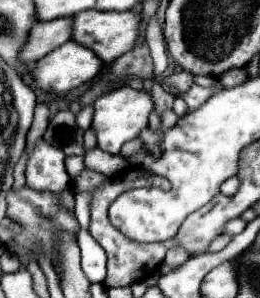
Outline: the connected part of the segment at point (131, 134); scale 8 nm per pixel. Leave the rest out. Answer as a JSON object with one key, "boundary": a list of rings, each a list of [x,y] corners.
{"boundary":[[[121,86],[107,94],[101,94],[93,102],[93,108],[95,108],[95,114],[93,114],[91,128],[95,130],[97,146],[109,154],[119,154],[121,146],[125,142],[137,138],[139,132],[147,126],[149,112],[153,110],[153,98],[149,94],[145,94],[143,90],[135,90],[131,86]]]}

